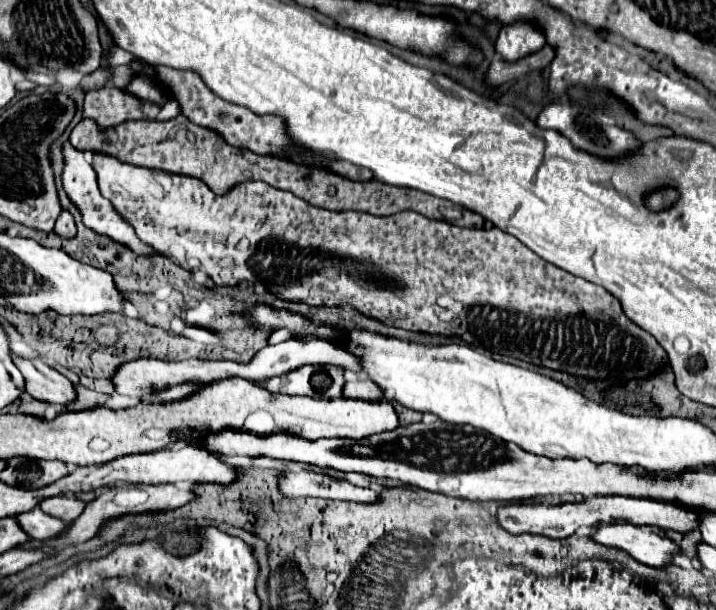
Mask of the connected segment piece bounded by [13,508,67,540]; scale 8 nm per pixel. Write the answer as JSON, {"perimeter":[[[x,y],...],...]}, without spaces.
{"perimeter":[[[35,508],[31,512],[25,512],[23,516],[13,516],[13,518],[19,520],[21,528],[35,540],[47,540],[59,536],[67,528],[67,522],[43,514],[41,508]]]}

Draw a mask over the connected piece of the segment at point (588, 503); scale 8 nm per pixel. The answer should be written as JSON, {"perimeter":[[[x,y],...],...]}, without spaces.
{"perimeter":[[[609,496],[609,498],[587,498],[581,502],[563,502],[557,506],[547,504],[503,504],[497,510],[497,522],[509,534],[539,534],[547,538],[567,538],[581,526],[595,526],[595,524],[613,524],[613,522],[629,522],[629,524],[651,524],[663,530],[677,530],[689,532],[697,528],[697,514],[685,512],[675,504],[653,502],[653,500],[637,500],[625,496]]]}

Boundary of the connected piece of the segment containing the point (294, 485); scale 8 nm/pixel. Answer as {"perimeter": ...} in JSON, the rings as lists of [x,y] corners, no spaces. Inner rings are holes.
{"perimeter":[[[285,470],[279,476],[279,492],[287,498],[327,498],[327,500],[351,500],[363,504],[381,502],[381,486],[357,486],[349,480],[337,480],[317,472],[291,472]]]}

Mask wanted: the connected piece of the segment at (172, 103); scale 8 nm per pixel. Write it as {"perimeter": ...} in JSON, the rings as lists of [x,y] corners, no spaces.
{"perimeter":[[[167,98],[165,106],[163,106],[161,112],[157,114],[157,120],[171,120],[171,118],[175,118],[175,116],[179,116],[179,114],[181,114],[179,102],[177,102],[175,98]]]}

